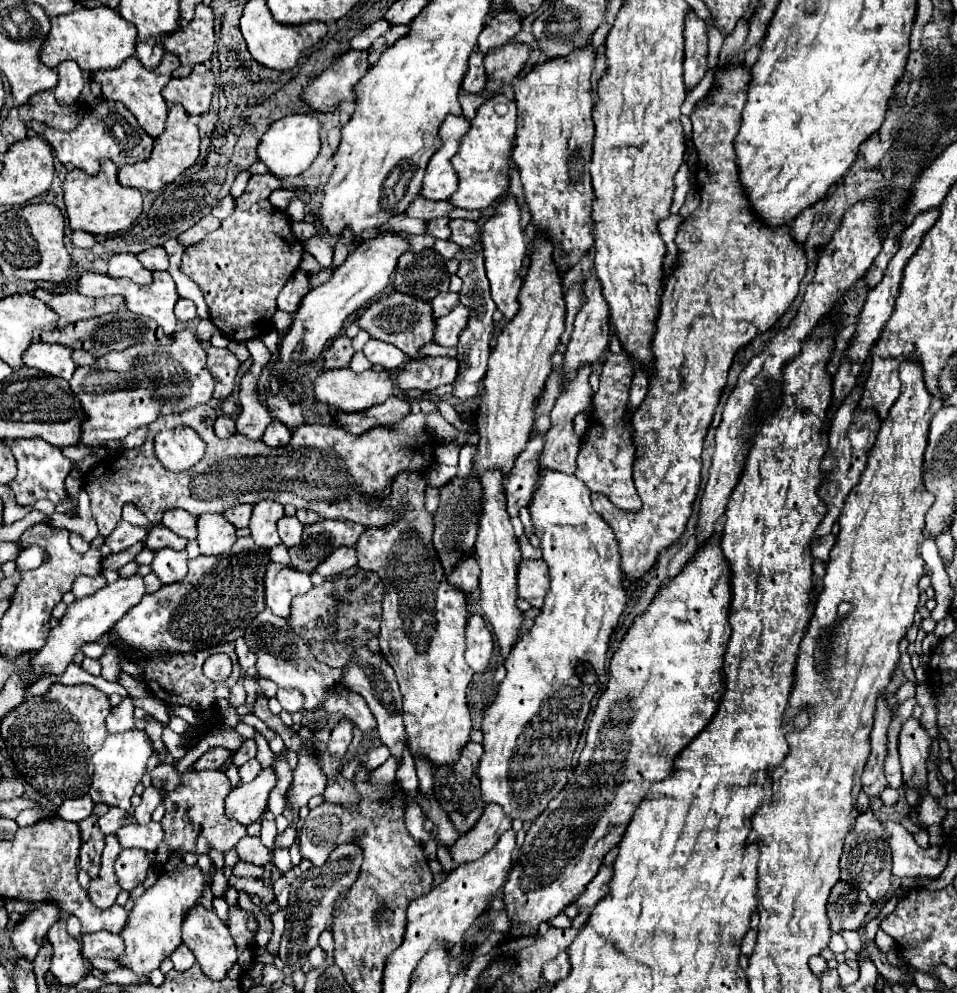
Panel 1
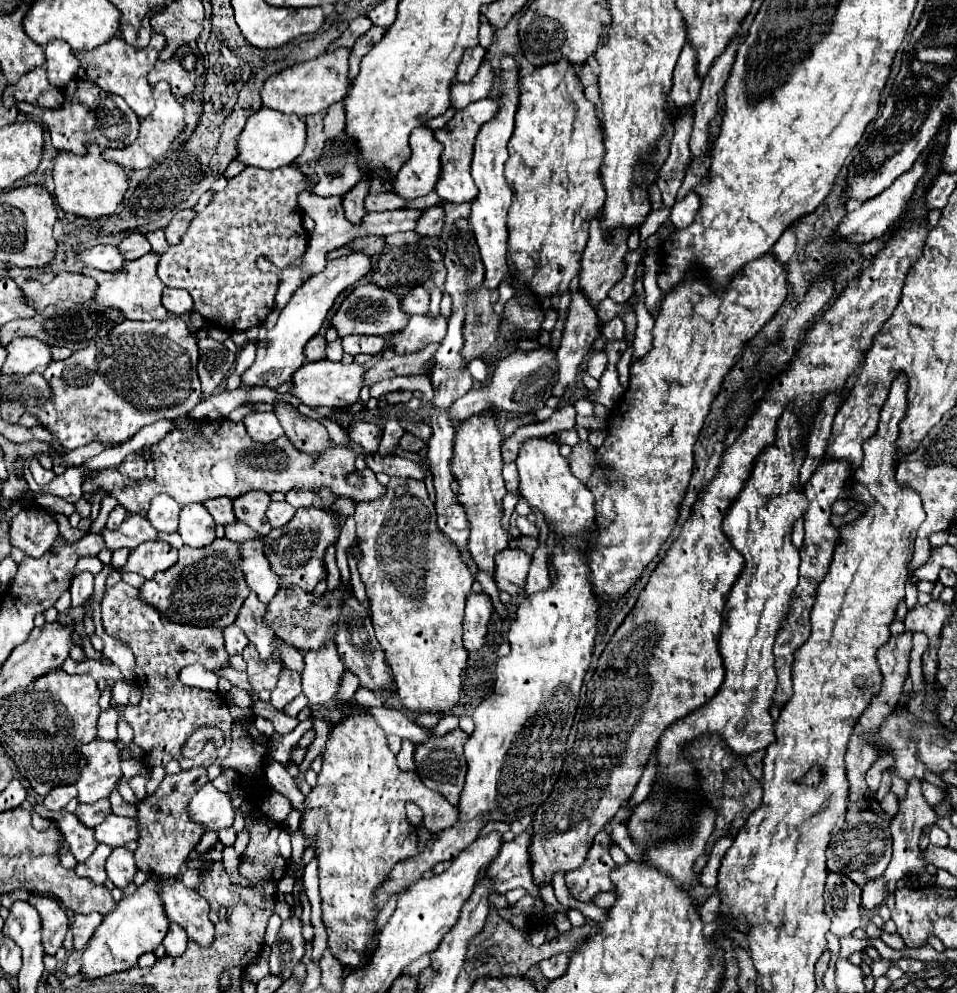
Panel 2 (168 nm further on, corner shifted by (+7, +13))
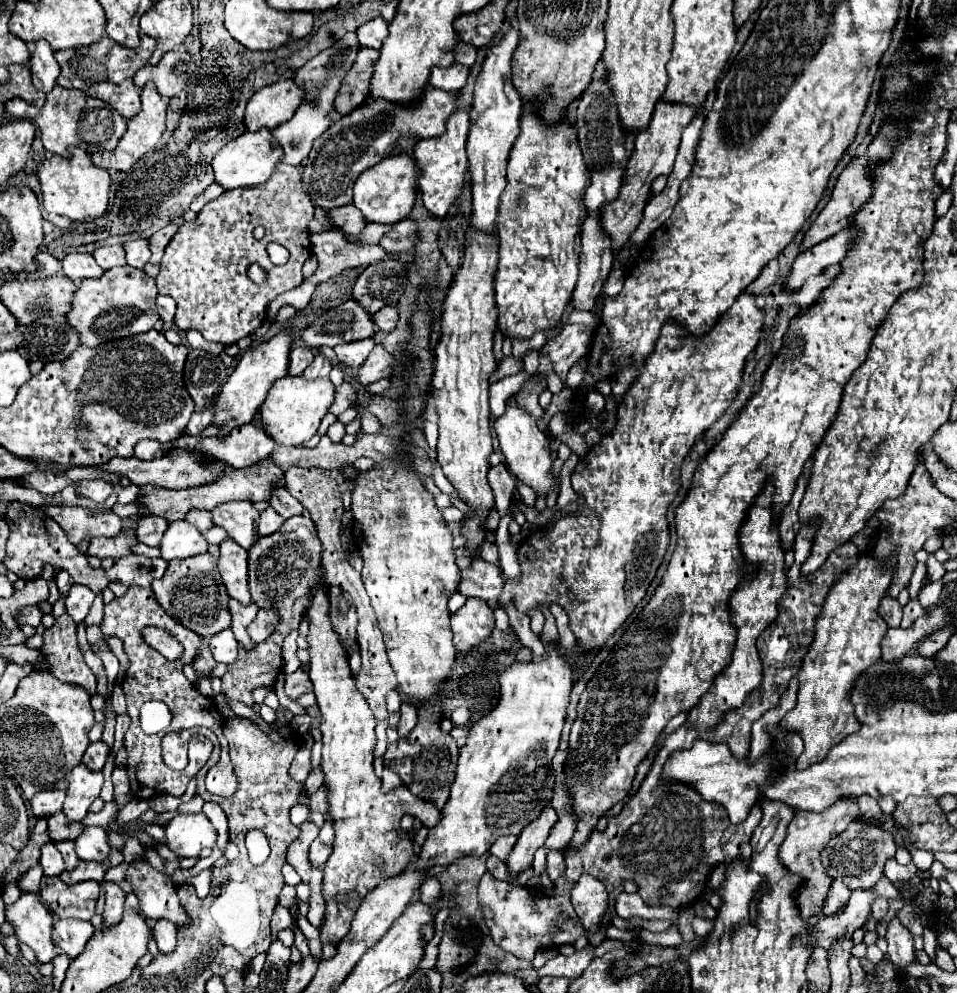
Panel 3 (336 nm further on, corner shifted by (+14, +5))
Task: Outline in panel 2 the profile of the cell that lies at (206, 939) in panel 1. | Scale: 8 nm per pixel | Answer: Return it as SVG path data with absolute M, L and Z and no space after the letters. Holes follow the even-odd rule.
M157 875L157 877L161 877L161 899L163 899L163 907L165 907L165 913L167 913L169 921L181 925L185 929L187 937L191 941L195 941L197 945L211 947L213 939L215 939L215 927L209 919L209 903L195 889L187 889L175 877L165 877L165 875Z

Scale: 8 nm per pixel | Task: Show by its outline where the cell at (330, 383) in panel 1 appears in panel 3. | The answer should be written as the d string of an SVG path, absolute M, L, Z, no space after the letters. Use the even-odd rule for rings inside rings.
M282 377L274 387L270 387L270 395L260 407L260 421L266 433L280 445L290 447L302 447L316 431L322 421L322 417L328 413L330 405L334 401L334 385L330 379L316 379L306 381L304 377Z

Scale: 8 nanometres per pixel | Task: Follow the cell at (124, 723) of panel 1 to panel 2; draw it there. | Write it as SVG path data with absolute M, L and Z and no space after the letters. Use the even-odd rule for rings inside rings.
M115 707L101 711L99 721L97 721L97 737L99 739L117 739L117 721L119 721L119 713Z

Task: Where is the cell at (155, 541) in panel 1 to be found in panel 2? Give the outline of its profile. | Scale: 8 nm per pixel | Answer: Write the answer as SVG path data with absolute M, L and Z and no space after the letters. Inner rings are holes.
M127 515L117 531L103 529L101 535L105 539L105 547L115 551L115 549L121 549L121 547L135 549L143 541L155 541L159 531L149 523L147 517L143 517L143 515Z

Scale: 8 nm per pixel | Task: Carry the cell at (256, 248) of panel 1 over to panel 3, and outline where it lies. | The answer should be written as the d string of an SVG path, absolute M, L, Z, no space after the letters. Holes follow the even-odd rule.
M278 163L274 175L262 183L262 187L246 187L246 189L232 189L222 193L218 199L210 201L194 221L182 223L172 237L172 243L168 243L166 253L162 257L162 269L156 277L158 293L170 295L178 303L178 311L174 317L174 325L178 331L190 331L196 329L204 335L204 339L222 343L222 345L234 345L238 339L248 337L256 327L260 327L266 319L266 307L272 299L276 299L280 293L290 291L298 287L302 277L302 265L310 257L310 233L308 223L314 219L314 205L302 185L298 167ZM262 225L266 229L264 239L256 241L252 231ZM268 243L280 243L290 251L290 259L286 265L274 265L268 261L266 245ZM252 263L258 263L266 271L266 281L262 285L256 285L248 279L248 267Z

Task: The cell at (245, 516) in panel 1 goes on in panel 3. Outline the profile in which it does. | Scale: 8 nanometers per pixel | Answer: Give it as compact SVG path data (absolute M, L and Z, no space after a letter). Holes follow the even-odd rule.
M194 509L194 511L188 511L186 513L186 521L192 523L194 527L198 527L198 531L206 531L212 527L212 513L210 511L204 511L204 509Z

